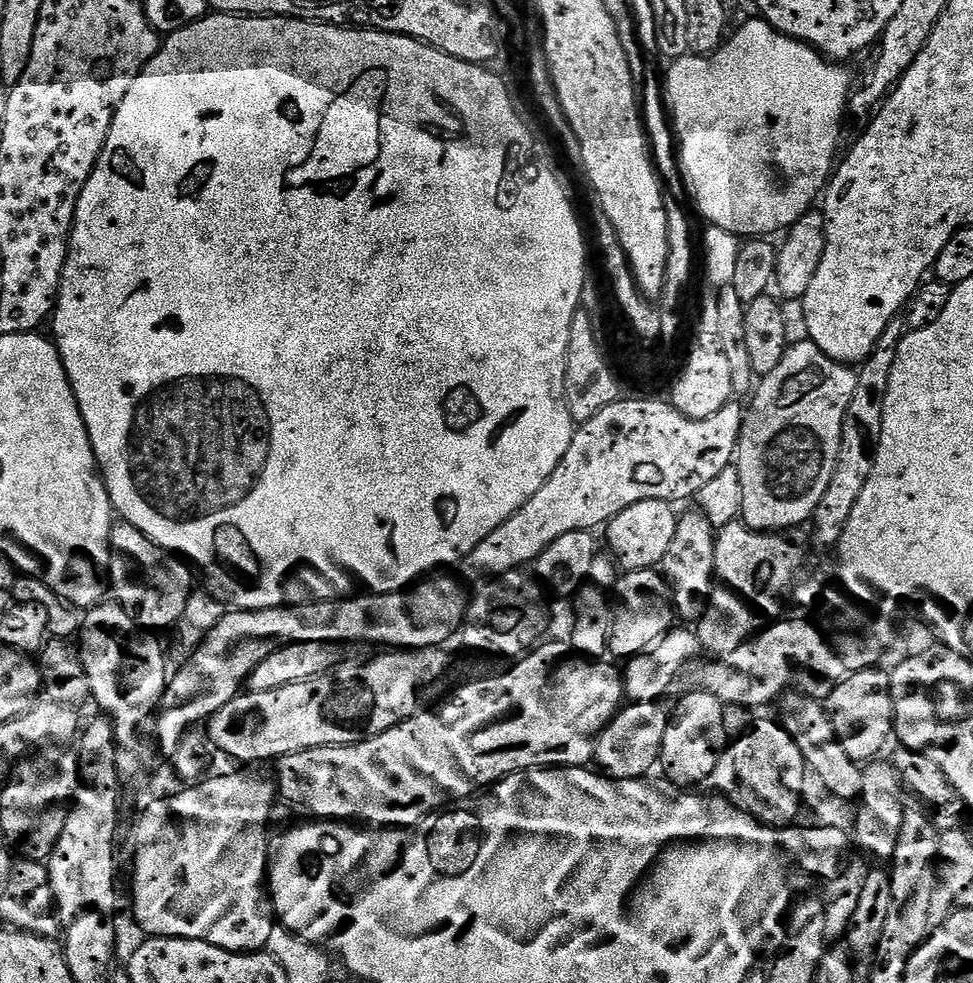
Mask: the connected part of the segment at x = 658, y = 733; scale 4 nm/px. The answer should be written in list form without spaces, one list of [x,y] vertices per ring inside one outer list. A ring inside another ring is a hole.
[[[664,700],[625,703],[596,739],[595,767],[613,780],[645,779],[649,775],[647,772],[657,767],[662,738],[666,738],[666,726],[672,721],[672,710],[673,705]]]

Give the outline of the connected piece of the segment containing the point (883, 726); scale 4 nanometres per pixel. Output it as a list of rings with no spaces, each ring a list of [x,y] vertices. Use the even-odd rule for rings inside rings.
[[[877,666],[850,674],[850,678],[836,685],[826,701],[828,717],[834,726],[834,734],[842,742],[842,750],[846,750],[852,761],[861,766],[877,759],[888,739],[891,741],[894,736],[892,677],[882,668]]]

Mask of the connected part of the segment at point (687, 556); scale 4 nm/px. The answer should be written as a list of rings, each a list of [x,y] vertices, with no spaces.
[[[692,510],[679,517],[674,530],[674,539],[664,555],[662,575],[668,583],[668,592],[672,596],[675,615],[684,622],[698,622],[706,614],[712,585],[716,583],[714,570],[714,550],[716,549],[717,529],[713,528],[703,514]]]

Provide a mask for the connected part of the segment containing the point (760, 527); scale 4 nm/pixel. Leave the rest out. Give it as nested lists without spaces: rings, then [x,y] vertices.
[[[801,338],[797,344],[796,341],[789,343],[787,350],[784,351],[782,362],[778,362],[778,366],[774,366],[774,370],[767,372],[763,379],[755,385],[750,396],[752,405],[747,405],[744,425],[740,428],[740,440],[736,444],[734,457],[734,466],[738,470],[738,478],[742,486],[740,516],[744,523],[749,524],[755,532],[779,533],[781,530],[788,530],[784,528],[796,528],[799,524],[807,525],[811,521],[818,502],[822,502],[822,494],[826,494],[826,486],[830,486],[830,478],[834,478],[834,466],[838,462],[838,450],[842,442],[842,422],[846,418],[846,406],[850,406],[850,398],[854,398],[855,389],[856,372],[847,364],[841,364],[838,360],[831,360],[817,344],[812,343],[807,338]]]

